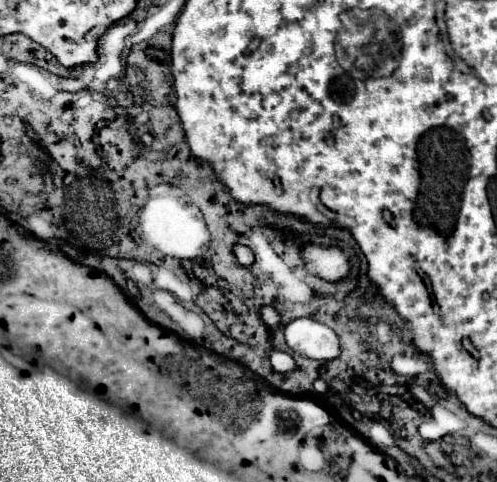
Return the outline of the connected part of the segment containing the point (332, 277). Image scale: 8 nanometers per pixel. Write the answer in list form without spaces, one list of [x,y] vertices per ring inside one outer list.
[[[308,243],[300,247],[300,255],[306,261],[310,273],[328,283],[344,281],[350,275],[350,257],[336,245],[322,247],[316,243]]]

